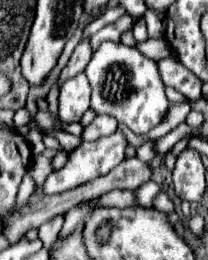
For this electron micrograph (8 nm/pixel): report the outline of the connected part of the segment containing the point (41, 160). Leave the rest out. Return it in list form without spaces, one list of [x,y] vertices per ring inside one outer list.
[[[44,150],[42,154],[36,154],[34,158],[32,158],[32,176],[34,176],[34,180],[36,180],[36,186],[40,186],[44,180],[46,180],[46,176],[54,170],[52,168],[52,158],[58,154],[60,150]]]

